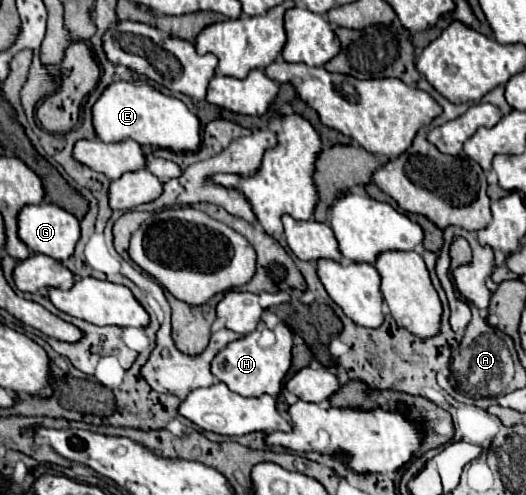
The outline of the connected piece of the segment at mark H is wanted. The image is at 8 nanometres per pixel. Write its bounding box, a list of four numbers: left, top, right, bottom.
[210,322,292,398]

